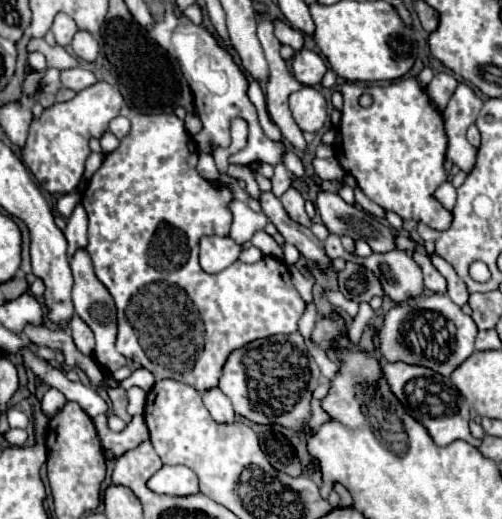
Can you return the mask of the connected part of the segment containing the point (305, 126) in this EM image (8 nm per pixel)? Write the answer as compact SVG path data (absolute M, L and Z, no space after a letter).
M304 85L300 91L290 95L290 111L302 131L316 133L326 123L328 103L320 91Z

